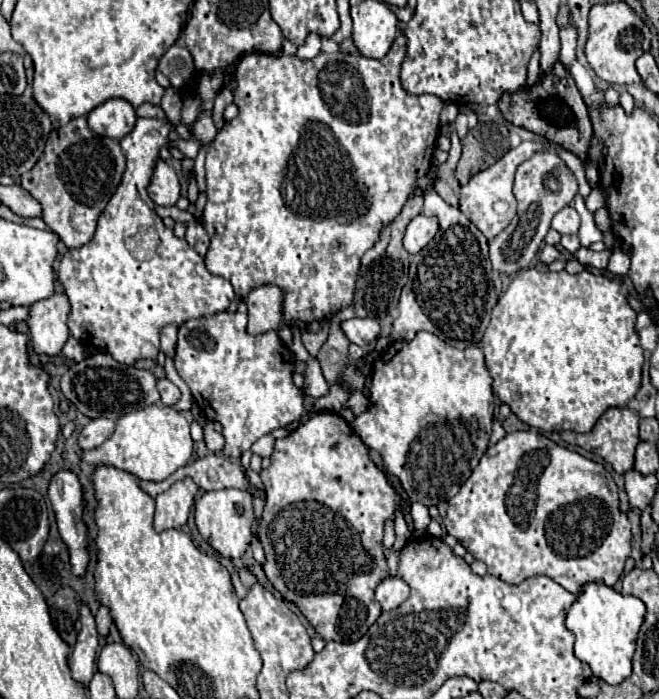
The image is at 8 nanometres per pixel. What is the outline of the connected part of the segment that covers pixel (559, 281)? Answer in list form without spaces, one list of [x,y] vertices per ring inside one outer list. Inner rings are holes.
[[[523,268],[517,272],[513,278],[511,286],[505,290],[505,294],[499,298],[491,312],[491,322],[485,330],[485,336],[481,338],[481,350],[485,354],[485,366],[489,374],[493,376],[493,392],[499,398],[501,404],[507,404],[511,412],[527,426],[547,430],[547,432],[563,432],[563,430],[573,430],[573,432],[591,432],[591,428],[597,424],[601,414],[607,408],[625,408],[627,402],[635,396],[639,384],[641,384],[641,366],[643,366],[643,348],[639,344],[639,334],[635,332],[635,318],[637,312],[627,304],[627,298],[621,290],[621,284],[615,280],[609,280],[603,274],[591,274],[591,272],[581,272],[581,274],[567,274],[563,272],[539,272],[535,268]]]

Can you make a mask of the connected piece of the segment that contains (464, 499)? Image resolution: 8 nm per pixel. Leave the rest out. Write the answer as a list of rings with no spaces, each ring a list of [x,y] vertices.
[[[531,430],[507,434],[501,442],[489,446],[489,450],[481,458],[479,466],[473,470],[469,480],[461,486],[457,496],[453,496],[449,500],[443,524],[445,524],[447,532],[451,536],[455,536],[473,554],[475,560],[483,560],[487,564],[487,572],[491,576],[495,576],[495,578],[499,578],[499,580],[503,580],[507,584],[521,584],[525,578],[531,578],[531,576],[537,576],[537,574],[547,574],[549,578],[553,578],[557,584],[561,584],[563,588],[567,588],[573,594],[579,594],[581,586],[585,582],[593,582],[593,580],[601,580],[607,586],[613,586],[621,578],[623,568],[625,568],[625,560],[627,560],[627,556],[631,552],[631,522],[627,520],[627,514],[623,514],[619,510],[617,484],[613,482],[611,474],[601,464],[597,464],[593,460],[587,460],[585,456],[581,456],[577,452],[565,450],[563,446],[557,446],[553,440],[549,440],[549,438],[545,438],[545,436],[537,434],[537,432],[531,432]]]

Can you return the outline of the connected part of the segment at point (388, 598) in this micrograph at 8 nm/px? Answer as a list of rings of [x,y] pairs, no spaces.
[[[399,576],[385,578],[375,590],[375,598],[379,600],[379,604],[385,612],[401,606],[407,600],[407,596],[409,596],[409,586]]]

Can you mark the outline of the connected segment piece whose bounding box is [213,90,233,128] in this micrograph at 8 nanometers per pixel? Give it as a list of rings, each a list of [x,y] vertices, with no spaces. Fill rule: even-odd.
[[[221,90],[221,92],[217,94],[217,98],[215,98],[215,110],[213,110],[213,120],[215,120],[215,126],[217,126],[217,128],[223,126],[221,114],[223,114],[223,108],[225,108],[227,104],[231,104],[231,102],[233,102],[233,96],[231,96],[229,90]]]

